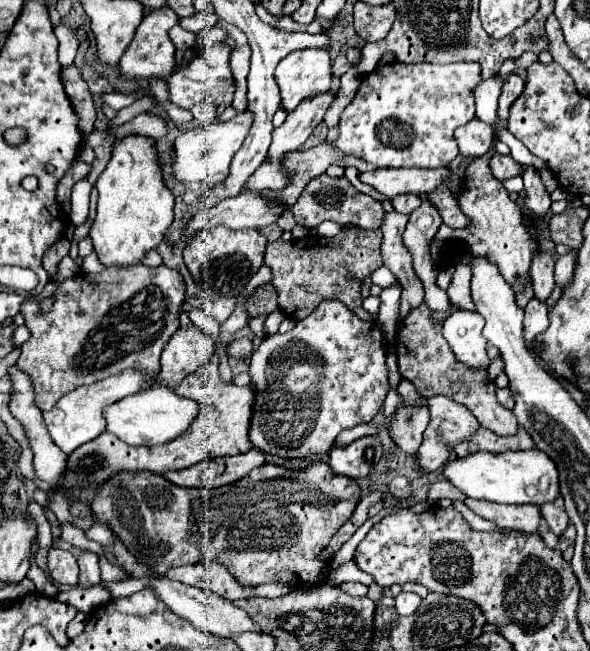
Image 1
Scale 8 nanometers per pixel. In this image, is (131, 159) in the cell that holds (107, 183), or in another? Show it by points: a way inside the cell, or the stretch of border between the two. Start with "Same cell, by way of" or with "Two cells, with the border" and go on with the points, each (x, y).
Same cell, by way of (115, 171), (128, 165)

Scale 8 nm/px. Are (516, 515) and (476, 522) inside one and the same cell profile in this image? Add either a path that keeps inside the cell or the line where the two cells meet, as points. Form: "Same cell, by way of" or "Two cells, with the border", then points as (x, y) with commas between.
Two cells, with the border (463, 501), (474, 514), (481, 516), (484, 520), (496, 523), (501, 529), (512, 529), (514, 531)

